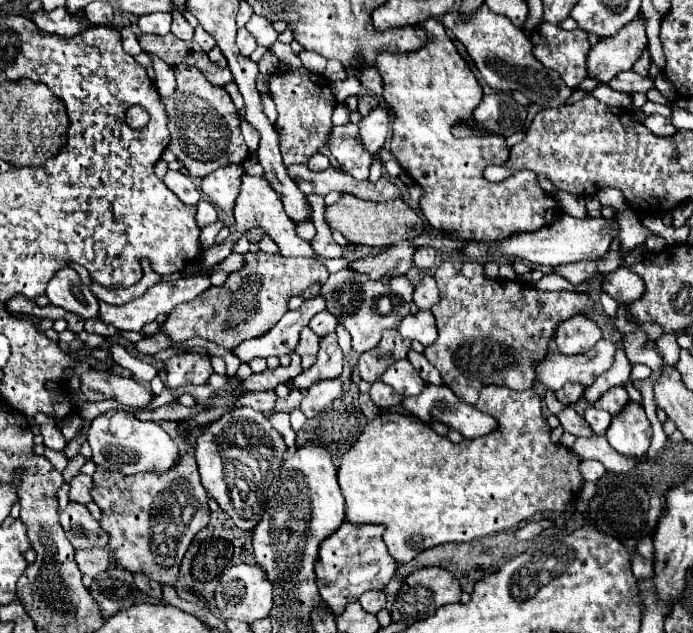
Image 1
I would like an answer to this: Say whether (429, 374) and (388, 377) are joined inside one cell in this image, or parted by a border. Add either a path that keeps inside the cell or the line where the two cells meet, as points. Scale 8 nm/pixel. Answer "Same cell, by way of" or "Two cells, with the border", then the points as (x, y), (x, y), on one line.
Two cells, with the border (407, 359), (417, 370), (417, 373), (420, 373), (425, 384)

